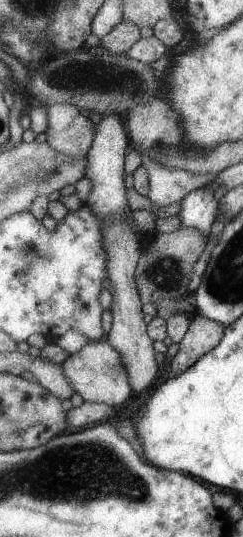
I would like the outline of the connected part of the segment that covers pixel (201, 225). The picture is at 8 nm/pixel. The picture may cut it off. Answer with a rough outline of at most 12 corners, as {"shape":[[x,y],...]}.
{"shape":[[209,186],[179,202],[181,226],[199,230],[206,242],[217,212]]}

